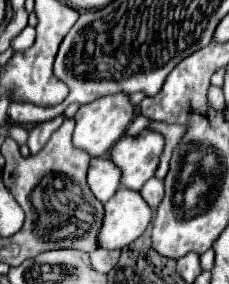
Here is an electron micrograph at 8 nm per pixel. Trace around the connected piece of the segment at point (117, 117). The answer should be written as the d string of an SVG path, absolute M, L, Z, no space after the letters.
M103 96L103 100L85 104L75 114L77 126L73 134L73 146L79 150L85 150L89 156L103 156L121 138L131 118L133 118L133 106L129 104L129 96Z

